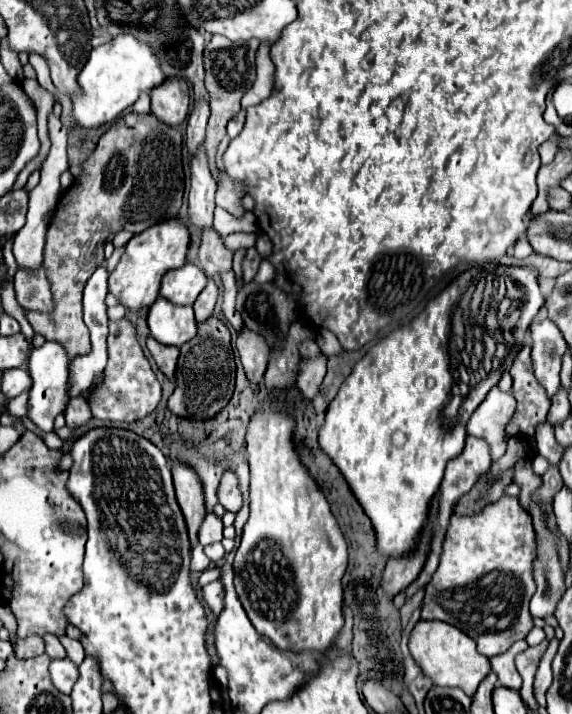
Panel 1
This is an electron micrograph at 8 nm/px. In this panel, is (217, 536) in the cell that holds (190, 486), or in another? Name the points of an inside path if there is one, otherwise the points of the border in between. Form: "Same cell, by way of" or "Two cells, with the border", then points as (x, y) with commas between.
Two cells, with the border (198, 543), (198, 531), (200, 525), (203, 523), (203, 520), (205, 519), (206, 513)

